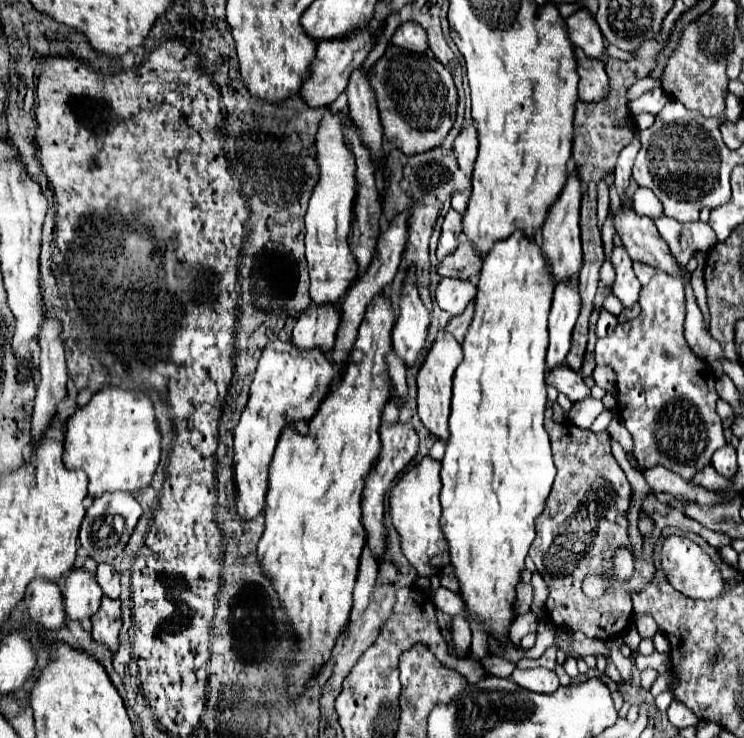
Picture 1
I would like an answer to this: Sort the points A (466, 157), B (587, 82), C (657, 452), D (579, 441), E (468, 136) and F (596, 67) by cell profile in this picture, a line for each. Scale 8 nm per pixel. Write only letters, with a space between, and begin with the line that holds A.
A E
B F
C
D

